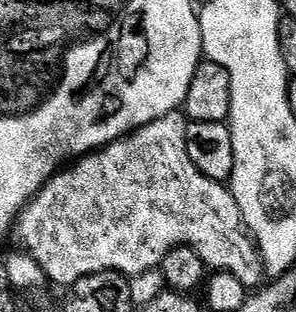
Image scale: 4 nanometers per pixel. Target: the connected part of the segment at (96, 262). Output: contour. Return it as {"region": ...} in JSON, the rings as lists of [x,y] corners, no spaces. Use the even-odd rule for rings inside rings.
{"region":[[[180,112],[162,116],[150,123],[149,126],[143,126],[143,128],[128,134],[125,138],[119,138],[117,142],[111,142],[103,150],[94,150],[91,154],[85,154],[84,157],[75,159],[71,164],[65,165],[37,192],[35,198],[20,211],[18,234],[19,230],[20,238],[24,241],[22,243],[23,249],[31,254],[34,260],[38,260],[45,279],[49,283],[57,282],[58,285],[64,286],[63,288],[70,288],[76,281],[82,280],[83,277],[90,276],[92,273],[102,273],[104,270],[114,270],[120,274],[135,276],[147,270],[157,269],[160,261],[175,246],[186,245],[194,252],[198,252],[198,256],[202,256],[205,267],[209,271],[238,276],[238,280],[242,280],[242,284],[249,288],[259,288],[265,285],[266,282],[264,259],[251,233],[244,225],[240,205],[234,200],[231,189],[223,182],[210,180],[210,176],[202,176],[202,172],[198,172],[198,168],[194,168],[194,160],[190,160],[190,152],[186,152],[186,118]]]}

